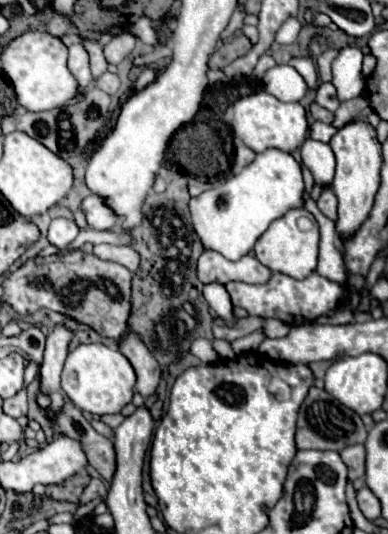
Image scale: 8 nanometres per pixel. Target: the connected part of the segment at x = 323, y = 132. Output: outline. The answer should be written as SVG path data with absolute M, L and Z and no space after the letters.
M314 122L310 126L310 138L320 140L320 142L328 142L334 136L334 132L336 132L336 128L330 126L330 124L318 124L318 122Z

